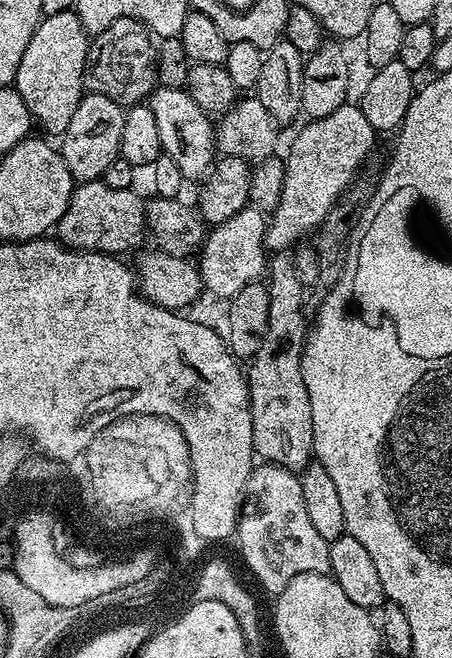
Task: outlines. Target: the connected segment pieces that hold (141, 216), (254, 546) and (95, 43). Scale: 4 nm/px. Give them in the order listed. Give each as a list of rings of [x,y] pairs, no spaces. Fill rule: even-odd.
[[[103,179],[86,180],[73,187],[70,206],[66,206],[66,214],[62,214],[56,226],[71,244],[108,248],[114,254],[135,253],[141,247],[139,244],[143,242],[144,236],[146,240],[148,213],[145,201],[140,201],[136,190],[114,190],[114,186],[106,186]]]
[[[260,462],[253,467],[250,478],[244,487],[244,502],[240,505],[240,521],[236,524],[234,540],[240,543],[240,556],[252,576],[271,594],[279,594],[298,574],[331,573],[329,541],[314,530],[306,514],[306,501],[302,499],[302,486],[299,475],[277,464]]]
[[[118,18],[118,22],[91,37],[88,57],[84,63],[85,89],[102,94],[121,106],[147,101],[158,84],[156,49],[152,33],[142,22],[134,18]]]

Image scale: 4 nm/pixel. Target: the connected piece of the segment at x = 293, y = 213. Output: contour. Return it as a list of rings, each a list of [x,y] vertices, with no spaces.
[[[346,102],[325,118],[307,121],[305,125],[284,158],[286,176],[282,198],[269,215],[264,235],[265,249],[270,252],[289,251],[302,236],[313,233],[320,226],[341,193],[351,187],[378,139],[375,128],[370,126],[359,105],[352,102]]]

